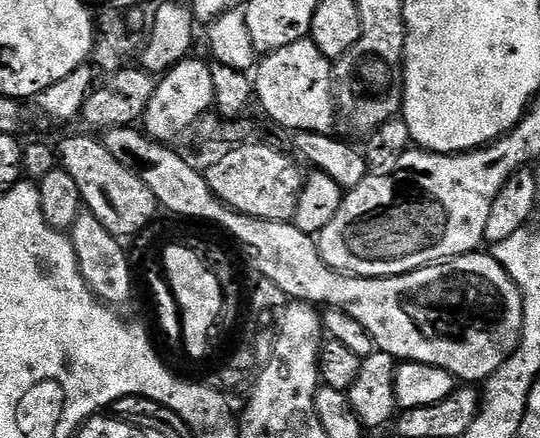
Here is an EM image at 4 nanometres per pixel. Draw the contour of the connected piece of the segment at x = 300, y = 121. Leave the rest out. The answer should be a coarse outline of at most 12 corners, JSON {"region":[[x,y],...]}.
{"region":[[310,37],[264,54],[253,94],[290,132],[337,126],[333,66]]}

